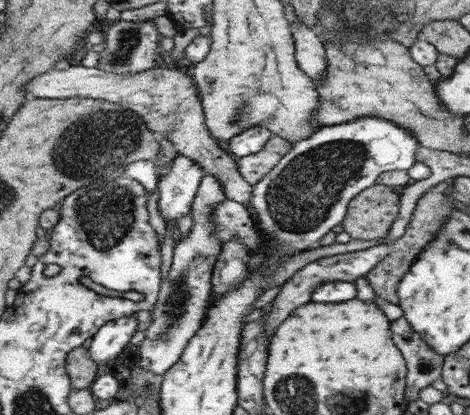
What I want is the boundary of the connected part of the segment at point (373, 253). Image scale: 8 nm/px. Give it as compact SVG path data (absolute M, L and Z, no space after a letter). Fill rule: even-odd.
M392 244L374 245L368 249L354 251L351 253L337 254L329 257L323 257L317 261L312 261L303 266L299 271L294 273L282 286L280 292L271 301L271 311L267 314L265 322L266 332L272 336L278 326L292 316L292 312L312 300L314 290L319 286L326 284L328 281L346 281L354 283L358 278L366 277L375 266L383 261L388 255L392 256Z

